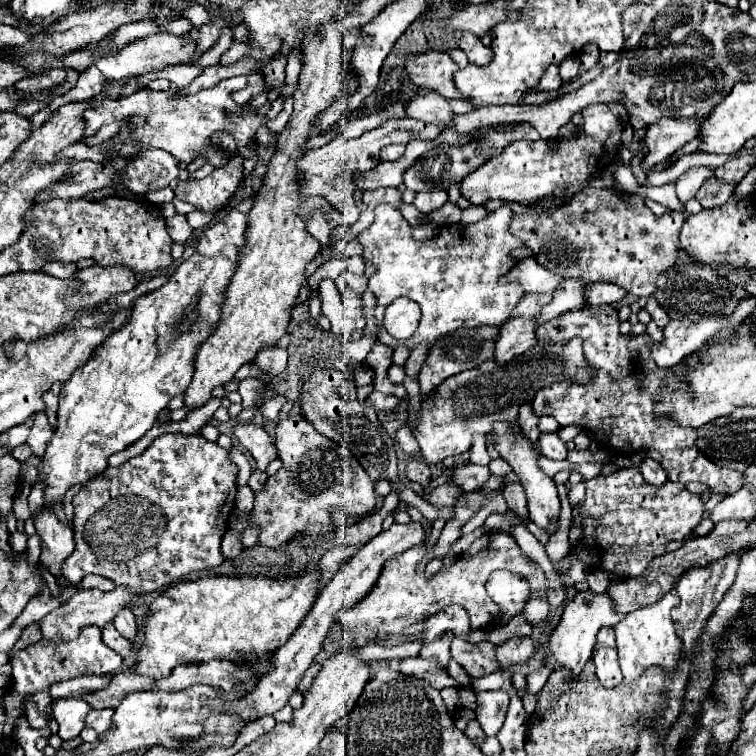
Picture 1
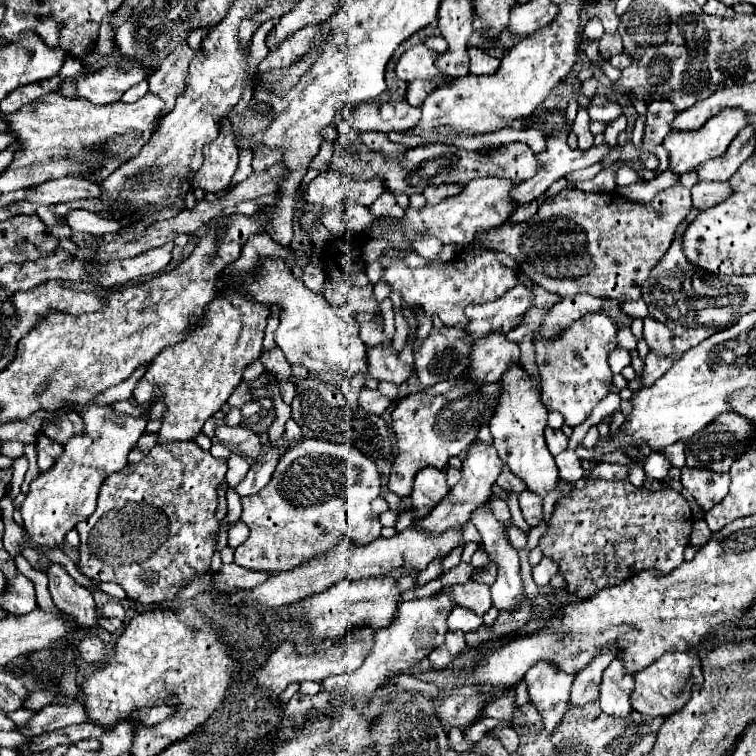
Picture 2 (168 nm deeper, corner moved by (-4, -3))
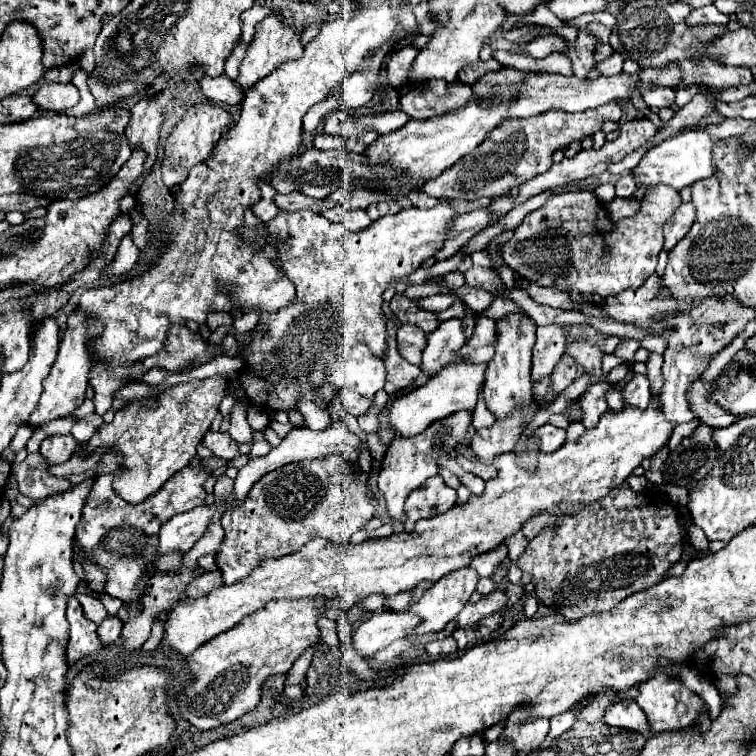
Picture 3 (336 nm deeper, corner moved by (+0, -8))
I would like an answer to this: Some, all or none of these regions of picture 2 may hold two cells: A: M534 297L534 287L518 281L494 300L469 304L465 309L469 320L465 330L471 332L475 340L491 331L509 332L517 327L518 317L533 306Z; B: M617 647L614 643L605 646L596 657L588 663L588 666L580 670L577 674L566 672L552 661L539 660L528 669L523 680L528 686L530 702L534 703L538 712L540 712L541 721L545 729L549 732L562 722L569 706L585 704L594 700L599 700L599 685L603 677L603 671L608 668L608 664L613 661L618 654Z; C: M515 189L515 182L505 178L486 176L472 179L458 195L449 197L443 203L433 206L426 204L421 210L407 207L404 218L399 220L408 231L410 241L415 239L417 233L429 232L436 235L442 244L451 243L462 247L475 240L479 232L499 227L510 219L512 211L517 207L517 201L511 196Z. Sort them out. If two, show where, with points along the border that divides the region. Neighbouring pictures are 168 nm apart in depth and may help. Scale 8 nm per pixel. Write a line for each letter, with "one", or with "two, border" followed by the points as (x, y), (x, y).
A: one
B: two, border (576, 674), (570, 690), (570, 704)
C: one

